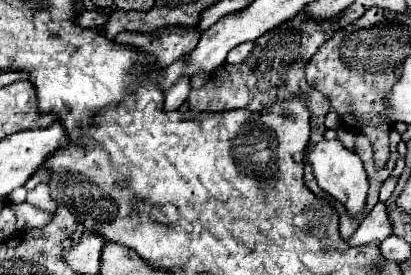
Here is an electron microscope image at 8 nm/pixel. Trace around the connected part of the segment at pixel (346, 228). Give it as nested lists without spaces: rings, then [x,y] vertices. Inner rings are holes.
[[[338,210],[338,216],[340,216],[340,234],[342,234],[342,238],[348,242],[350,236],[354,234],[354,230],[358,228],[358,220],[348,218],[348,214],[346,214],[344,210]]]

